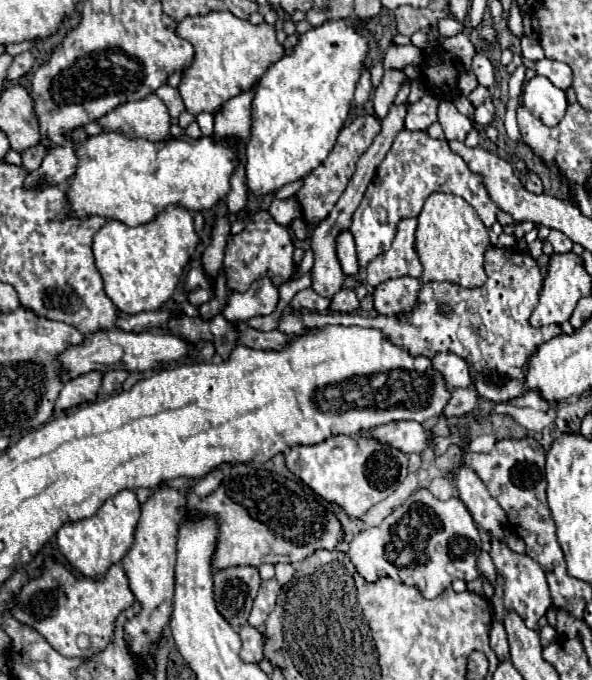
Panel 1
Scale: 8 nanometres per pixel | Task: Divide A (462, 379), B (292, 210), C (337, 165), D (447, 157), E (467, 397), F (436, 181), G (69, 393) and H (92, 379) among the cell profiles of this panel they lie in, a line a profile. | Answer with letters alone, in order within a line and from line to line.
A
B
C
D F
E
G H

